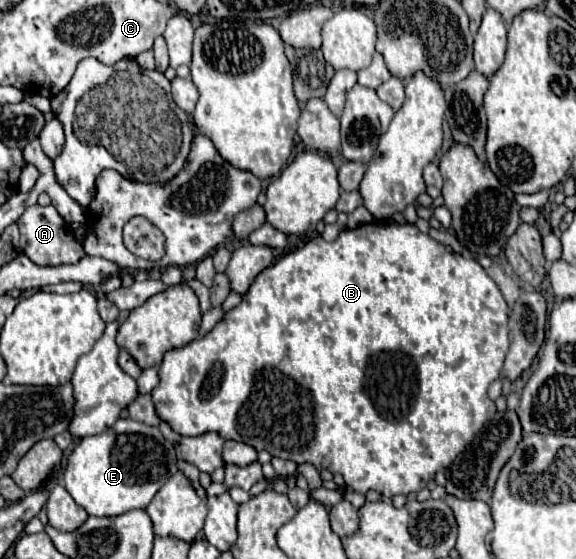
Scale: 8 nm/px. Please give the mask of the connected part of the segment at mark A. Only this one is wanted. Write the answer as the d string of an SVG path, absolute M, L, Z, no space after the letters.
M30 206L18 218L20 228L20 248L22 252L40 266L60 266L60 264L76 264L84 256L82 244L76 240L72 228L64 222L58 210L50 206Z

